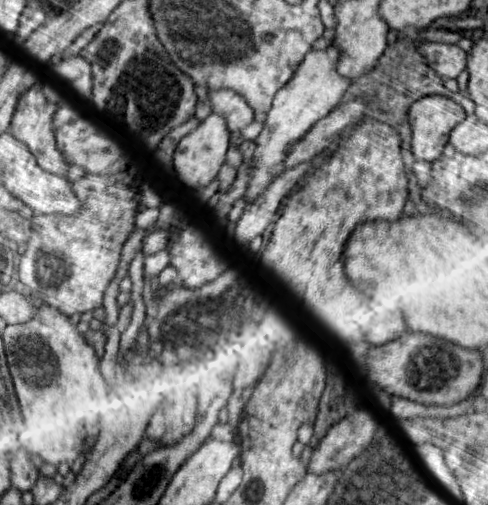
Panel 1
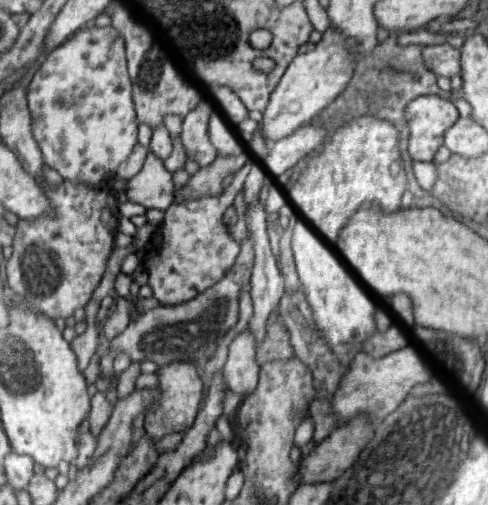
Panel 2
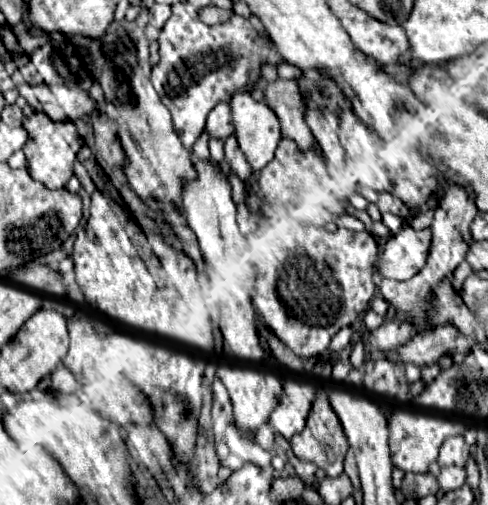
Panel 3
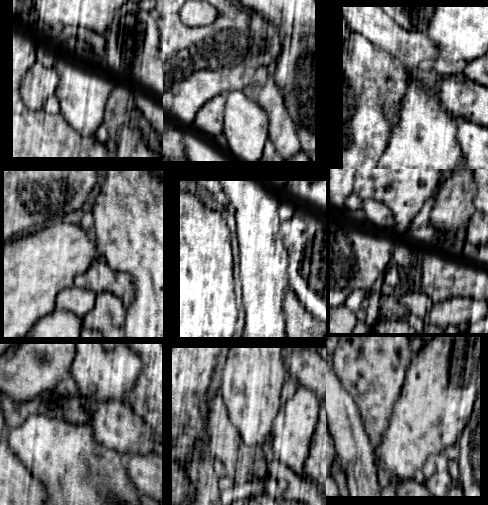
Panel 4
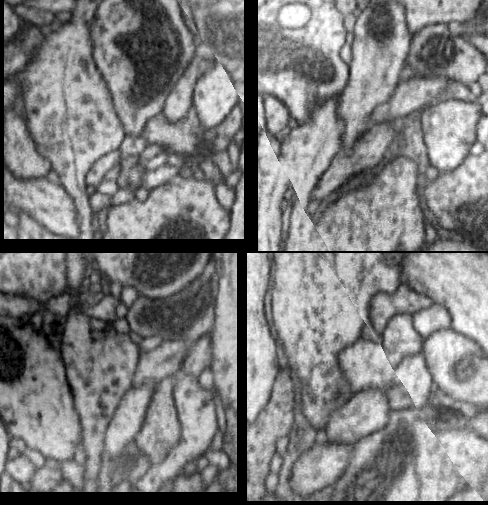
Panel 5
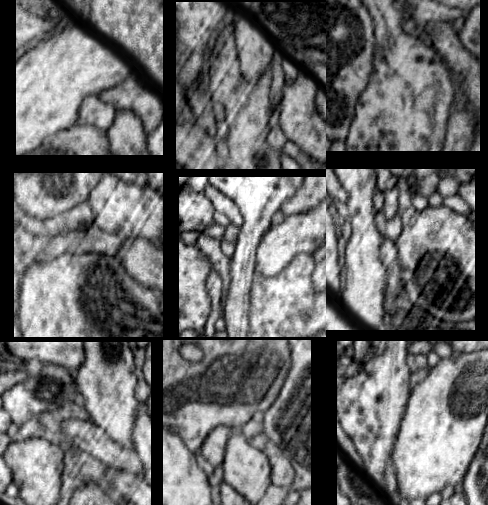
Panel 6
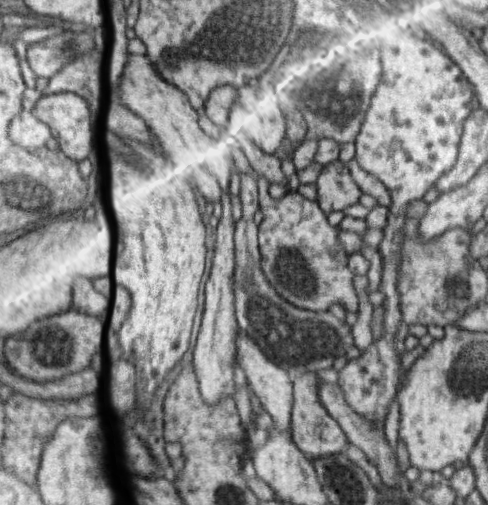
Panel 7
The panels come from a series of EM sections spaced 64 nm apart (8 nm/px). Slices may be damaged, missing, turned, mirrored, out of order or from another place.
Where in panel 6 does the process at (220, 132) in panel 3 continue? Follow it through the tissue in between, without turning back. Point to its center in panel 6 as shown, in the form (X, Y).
(215, 444)

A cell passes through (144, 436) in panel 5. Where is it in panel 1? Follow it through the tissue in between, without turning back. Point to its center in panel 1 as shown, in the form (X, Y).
(177, 412)

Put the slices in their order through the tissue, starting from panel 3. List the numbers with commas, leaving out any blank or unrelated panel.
3, 4, 5, 6, 7, 1, 2

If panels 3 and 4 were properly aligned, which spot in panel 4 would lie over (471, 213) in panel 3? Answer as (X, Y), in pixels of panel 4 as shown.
(466, 213)

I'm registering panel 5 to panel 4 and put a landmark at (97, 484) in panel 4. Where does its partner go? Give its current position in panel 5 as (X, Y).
(387, 467)

